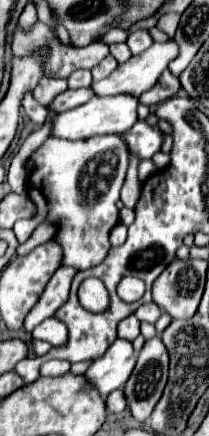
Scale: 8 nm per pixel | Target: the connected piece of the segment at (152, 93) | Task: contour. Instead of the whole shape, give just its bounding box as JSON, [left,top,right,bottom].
[140,70,180,106]

